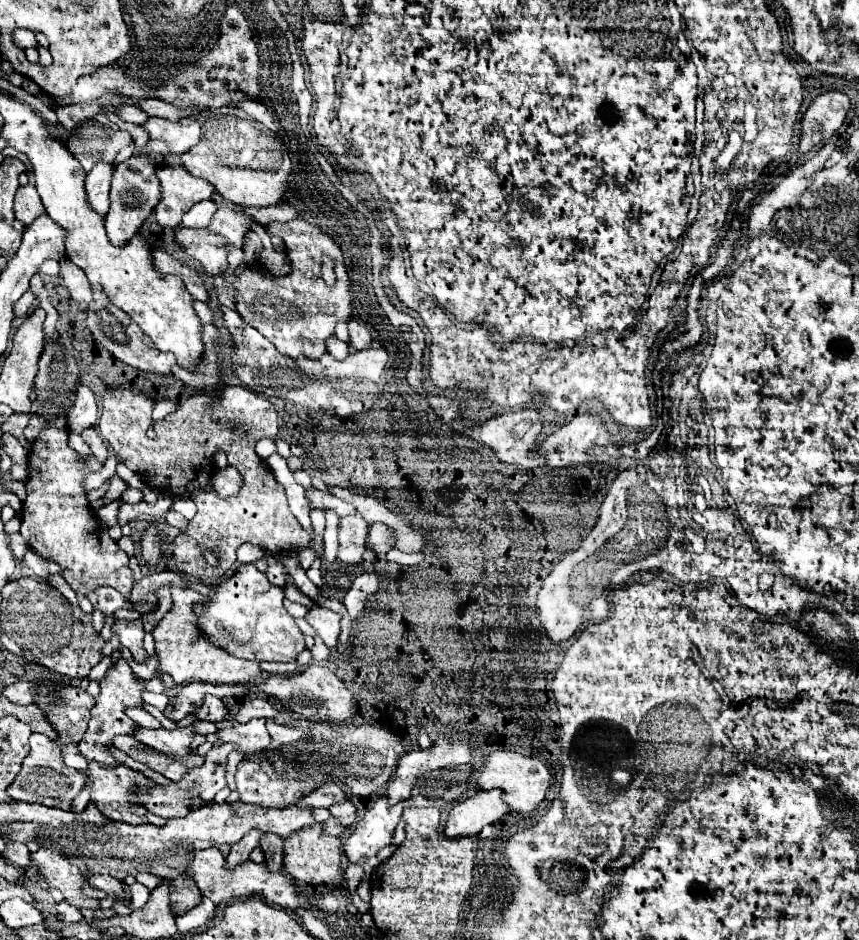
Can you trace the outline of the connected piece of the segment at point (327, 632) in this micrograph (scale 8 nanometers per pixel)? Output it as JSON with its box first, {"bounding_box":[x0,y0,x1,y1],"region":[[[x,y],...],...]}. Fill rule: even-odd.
{"bounding_box":[306,607,340,649],"region":[[[316,607],[308,611],[306,621],[314,627],[316,635],[324,641],[328,649],[334,649],[338,645],[338,635],[340,635],[340,615],[338,613],[326,607]]]}

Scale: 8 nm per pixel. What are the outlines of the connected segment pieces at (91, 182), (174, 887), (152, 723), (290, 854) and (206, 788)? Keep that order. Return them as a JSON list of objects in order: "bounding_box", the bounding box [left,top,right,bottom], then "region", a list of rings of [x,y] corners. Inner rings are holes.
[{"bounding_box":[84,163,112,215],"region":[[[98,163],[84,181],[86,187],[86,195],[88,195],[88,203],[90,207],[94,207],[94,211],[98,211],[100,215],[106,215],[110,199],[110,177],[112,177],[112,169],[106,163]]]},{"bounding_box":[158,875,202,917],"region":[[[178,875],[176,879],[170,879],[170,877],[160,879],[158,885],[168,885],[170,887],[170,911],[172,911],[174,917],[186,915],[190,909],[194,909],[196,905],[202,903],[200,889],[186,875]]]},{"bounding_box":[126,707,162,729],"region":[[[128,707],[128,709],[126,709],[126,715],[140,727],[149,729],[158,729],[162,727],[161,723],[150,715],[148,711],[144,711],[142,707]]]},{"bounding_box":[284,823,342,885],"region":[[[316,823],[308,827],[294,831],[284,839],[284,865],[292,873],[296,880],[304,881],[310,885],[330,884],[333,881],[341,881],[342,843],[335,836],[326,836],[322,832],[322,823]]]},{"bounding_box":[130,744,236,819],"region":[[[222,744],[218,747],[213,747],[204,758],[204,767],[194,767],[188,771],[188,775],[184,775],[182,781],[174,783],[170,779],[166,779],[164,775],[152,771],[152,769],[144,769],[144,775],[154,781],[154,787],[150,789],[142,789],[138,791],[138,787],[134,787],[134,791],[130,791],[130,801],[132,803],[138,803],[142,807],[146,807],[148,811],[164,817],[164,819],[174,819],[174,817],[186,817],[192,807],[194,807],[194,799],[200,797],[202,799],[202,805],[214,805],[214,795],[226,787],[226,779],[224,779],[224,773],[226,773],[226,757],[228,753],[234,750],[236,747],[232,744]]]}]

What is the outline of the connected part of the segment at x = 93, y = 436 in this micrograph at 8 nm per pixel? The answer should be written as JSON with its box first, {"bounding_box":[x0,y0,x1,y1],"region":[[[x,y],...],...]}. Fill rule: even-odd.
{"bounding_box":[82,429,108,463],"region":[[[86,429],[86,431],[82,433],[82,437],[84,437],[84,441],[90,445],[90,449],[92,449],[94,457],[98,459],[98,463],[104,463],[106,457],[108,457],[108,449],[106,449],[106,445],[104,445],[102,435],[98,435],[94,429]]]}

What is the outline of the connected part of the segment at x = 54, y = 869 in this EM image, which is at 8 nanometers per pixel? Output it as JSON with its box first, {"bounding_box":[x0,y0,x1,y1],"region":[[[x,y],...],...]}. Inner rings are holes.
{"bounding_box":[30,853,98,909],"region":[[[30,853],[32,865],[40,869],[40,875],[48,881],[50,887],[62,891],[64,901],[82,909],[82,907],[92,907],[98,909],[96,901],[84,899],[80,895],[80,889],[88,885],[88,877],[80,873],[80,869],[72,867],[66,857],[58,853]]]}

